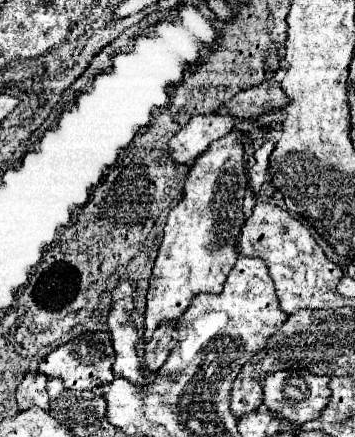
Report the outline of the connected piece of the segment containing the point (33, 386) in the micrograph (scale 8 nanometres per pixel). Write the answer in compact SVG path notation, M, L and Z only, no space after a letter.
M28 372L24 376L20 386L16 388L16 400L18 400L20 410L32 408L32 406L48 408L46 382L48 382L48 378L44 378L40 372Z

